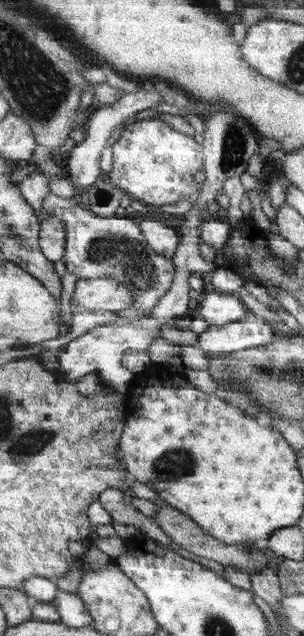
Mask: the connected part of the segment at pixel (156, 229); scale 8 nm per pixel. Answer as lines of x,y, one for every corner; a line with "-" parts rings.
159,215
153,220
143,219
139,226
142,227
143,234
146,235
147,242
153,250
167,258
172,259
175,256
181,244
180,231
177,232
171,226
167,226
167,222

